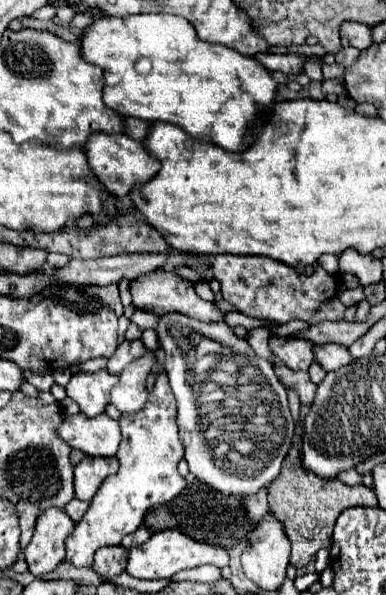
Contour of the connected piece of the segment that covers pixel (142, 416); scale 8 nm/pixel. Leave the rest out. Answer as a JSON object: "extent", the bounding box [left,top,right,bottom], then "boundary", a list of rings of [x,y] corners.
{"extent":[65,363,187,567],"boundary":[[[157,363],[151,371],[157,375],[155,387],[143,409],[131,415],[121,415],[121,443],[117,451],[119,471],[109,475],[99,487],[97,495],[91,499],[91,507],[85,517],[75,525],[73,533],[67,537],[67,557],[65,561],[75,567],[91,567],[93,555],[99,547],[121,545],[127,533],[133,533],[151,507],[163,505],[177,497],[187,481],[179,475],[177,463],[183,459],[183,443],[177,431],[177,405],[173,391],[169,391],[167,373]]]}

